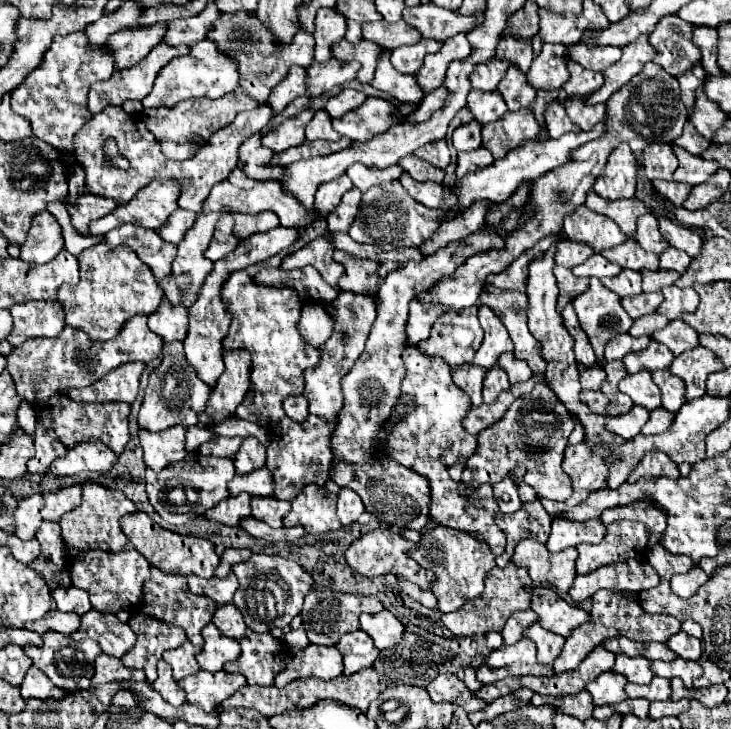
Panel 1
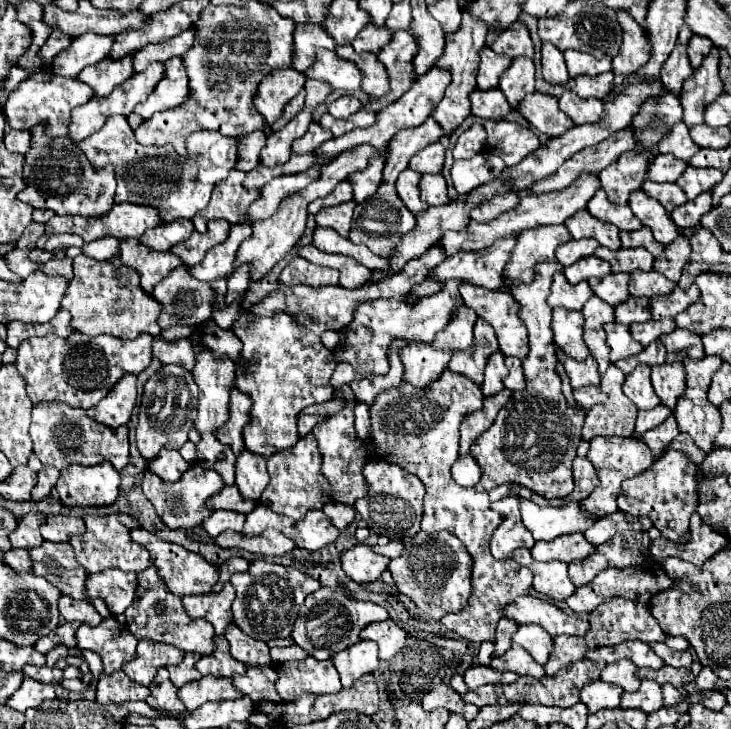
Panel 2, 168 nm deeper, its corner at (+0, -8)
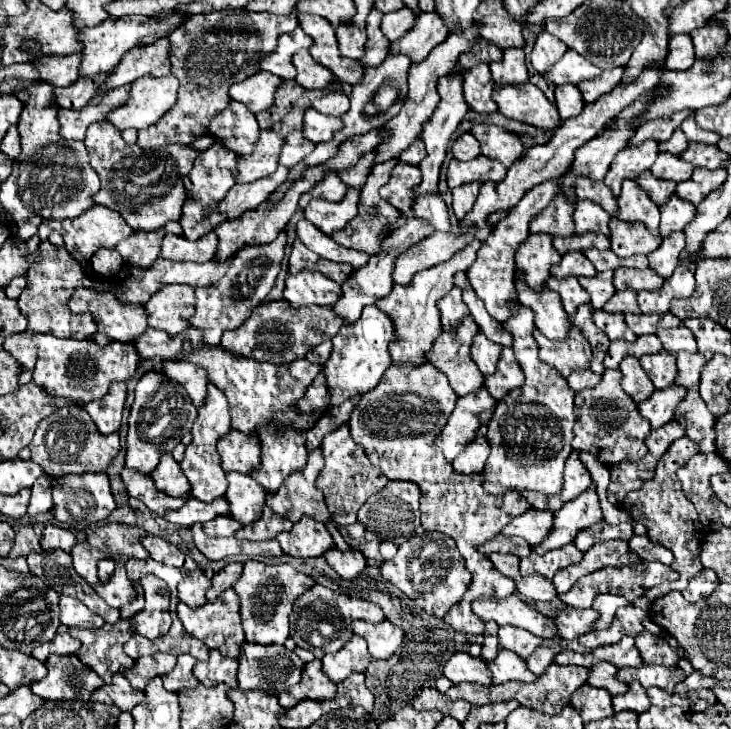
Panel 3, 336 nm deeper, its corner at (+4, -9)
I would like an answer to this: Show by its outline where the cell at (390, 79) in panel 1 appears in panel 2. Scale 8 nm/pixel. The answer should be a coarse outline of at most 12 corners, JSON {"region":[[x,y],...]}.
{"region":[[337,46],[341,58],[355,62],[365,78],[361,90],[371,98],[389,94],[389,76],[377,54],[357,54]]}

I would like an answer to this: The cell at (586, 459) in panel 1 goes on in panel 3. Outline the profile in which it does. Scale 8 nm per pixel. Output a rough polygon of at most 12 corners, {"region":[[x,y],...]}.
{"region":[[579,453],[565,461],[563,502],[575,499],[589,487],[591,475]]}

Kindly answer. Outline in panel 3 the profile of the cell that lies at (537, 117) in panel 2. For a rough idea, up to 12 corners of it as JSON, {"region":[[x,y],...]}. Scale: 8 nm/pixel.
{"region":[[529,81],[495,85],[501,115],[557,129],[557,107]]}

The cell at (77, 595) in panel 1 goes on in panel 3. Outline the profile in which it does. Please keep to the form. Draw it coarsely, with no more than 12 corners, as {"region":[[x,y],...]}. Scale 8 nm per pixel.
{"region":[[61,595],[61,623],[99,629],[105,623],[79,599]]}

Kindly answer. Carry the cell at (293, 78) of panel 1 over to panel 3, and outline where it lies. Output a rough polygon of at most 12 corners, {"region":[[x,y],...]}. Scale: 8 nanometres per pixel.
{"region":[[259,71],[229,87],[233,101],[267,111],[281,79]]}

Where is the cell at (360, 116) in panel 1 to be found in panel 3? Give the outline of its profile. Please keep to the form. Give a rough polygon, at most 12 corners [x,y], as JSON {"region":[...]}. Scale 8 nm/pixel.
{"region":[[315,109],[305,111],[303,135],[329,141],[343,123]]}

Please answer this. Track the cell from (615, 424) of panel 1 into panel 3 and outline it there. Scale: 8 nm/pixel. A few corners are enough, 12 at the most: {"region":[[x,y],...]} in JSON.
{"region":[[655,389],[639,413],[659,429],[675,417],[685,389]]}

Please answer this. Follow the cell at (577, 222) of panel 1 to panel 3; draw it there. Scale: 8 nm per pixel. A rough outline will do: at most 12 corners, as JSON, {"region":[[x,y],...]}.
{"region":[[577,201],[573,219],[579,235],[609,235],[609,215],[595,203]]}

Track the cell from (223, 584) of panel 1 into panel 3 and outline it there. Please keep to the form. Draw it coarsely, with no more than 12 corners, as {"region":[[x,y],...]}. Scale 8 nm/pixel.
{"region":[[233,589],[215,603],[177,605],[185,631],[239,659],[245,633]]}

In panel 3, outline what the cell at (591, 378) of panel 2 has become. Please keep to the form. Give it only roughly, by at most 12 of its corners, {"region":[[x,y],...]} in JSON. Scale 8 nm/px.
{"region":[[569,327],[561,343],[537,329],[541,361],[563,377],[589,369],[591,347],[581,329]]}

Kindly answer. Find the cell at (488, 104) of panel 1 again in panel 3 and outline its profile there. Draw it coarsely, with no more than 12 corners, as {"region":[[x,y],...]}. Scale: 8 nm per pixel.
{"region":[[487,63],[463,73],[463,95],[477,113],[493,113]]}

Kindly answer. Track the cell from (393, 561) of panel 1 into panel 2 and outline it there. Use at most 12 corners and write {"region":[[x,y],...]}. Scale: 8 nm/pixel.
{"region":[[357,544],[343,552],[341,566],[351,580],[381,578],[389,558]]}

